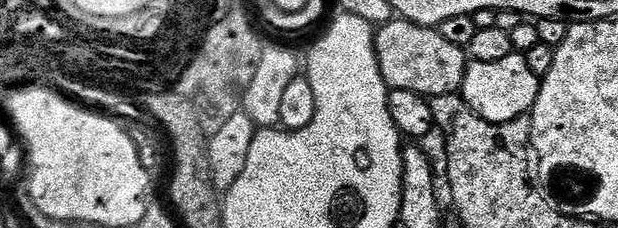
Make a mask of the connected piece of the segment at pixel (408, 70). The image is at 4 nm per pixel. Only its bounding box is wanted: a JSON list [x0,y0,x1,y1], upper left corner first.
[373,17,467,97]

